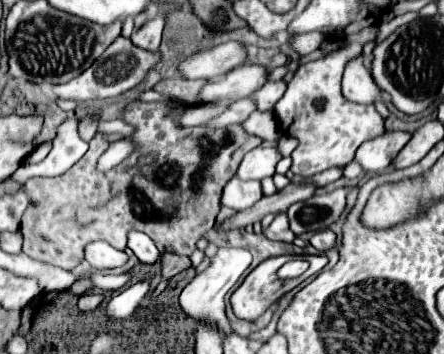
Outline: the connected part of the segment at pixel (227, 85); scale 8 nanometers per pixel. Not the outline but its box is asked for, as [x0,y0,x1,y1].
[199,66,267,102]

